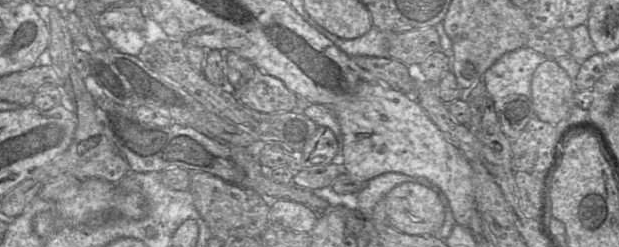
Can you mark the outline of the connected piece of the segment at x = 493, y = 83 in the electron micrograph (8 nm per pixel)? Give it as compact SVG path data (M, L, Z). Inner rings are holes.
M524 46L501 56L482 76L497 113L497 102L511 94L531 99L531 82L545 55Z

